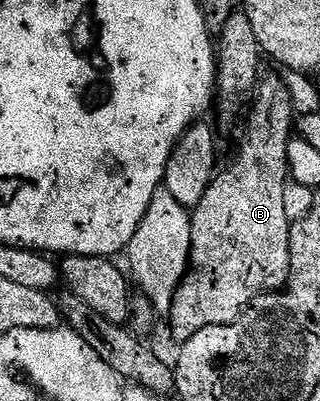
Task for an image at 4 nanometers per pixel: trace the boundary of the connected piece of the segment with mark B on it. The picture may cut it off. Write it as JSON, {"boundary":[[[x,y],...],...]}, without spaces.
{"boundary":[[[279,74],[268,75],[265,79],[263,76],[259,80],[247,115],[248,124],[244,127],[244,136],[240,139],[240,148],[232,164],[213,178],[206,197],[191,212],[190,270],[174,293],[172,308],[166,316],[166,323],[172,326],[172,335],[180,345],[190,341],[194,333],[202,333],[202,329],[210,329],[214,325],[230,325],[247,307],[251,307],[254,300],[262,295],[279,292],[288,285],[293,220],[286,213],[286,193],[290,182],[288,145],[294,138],[294,114],[290,92]]]}

